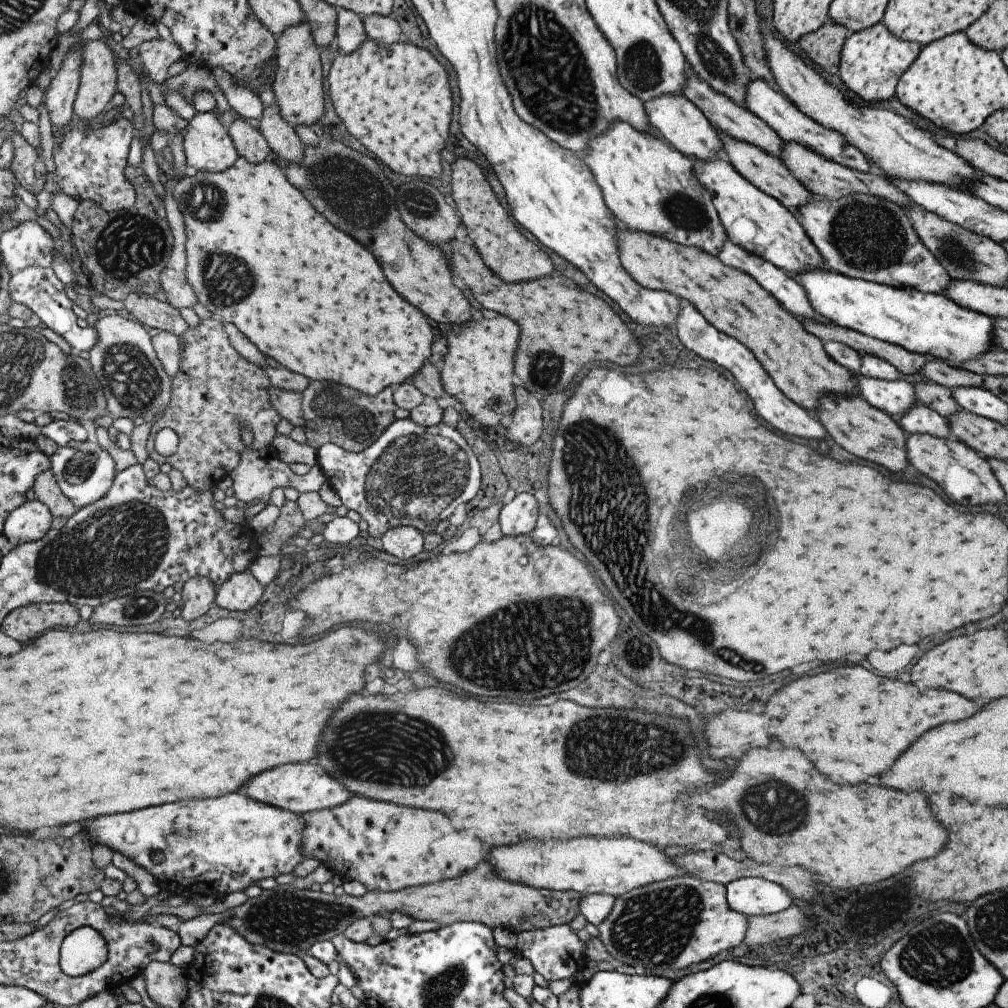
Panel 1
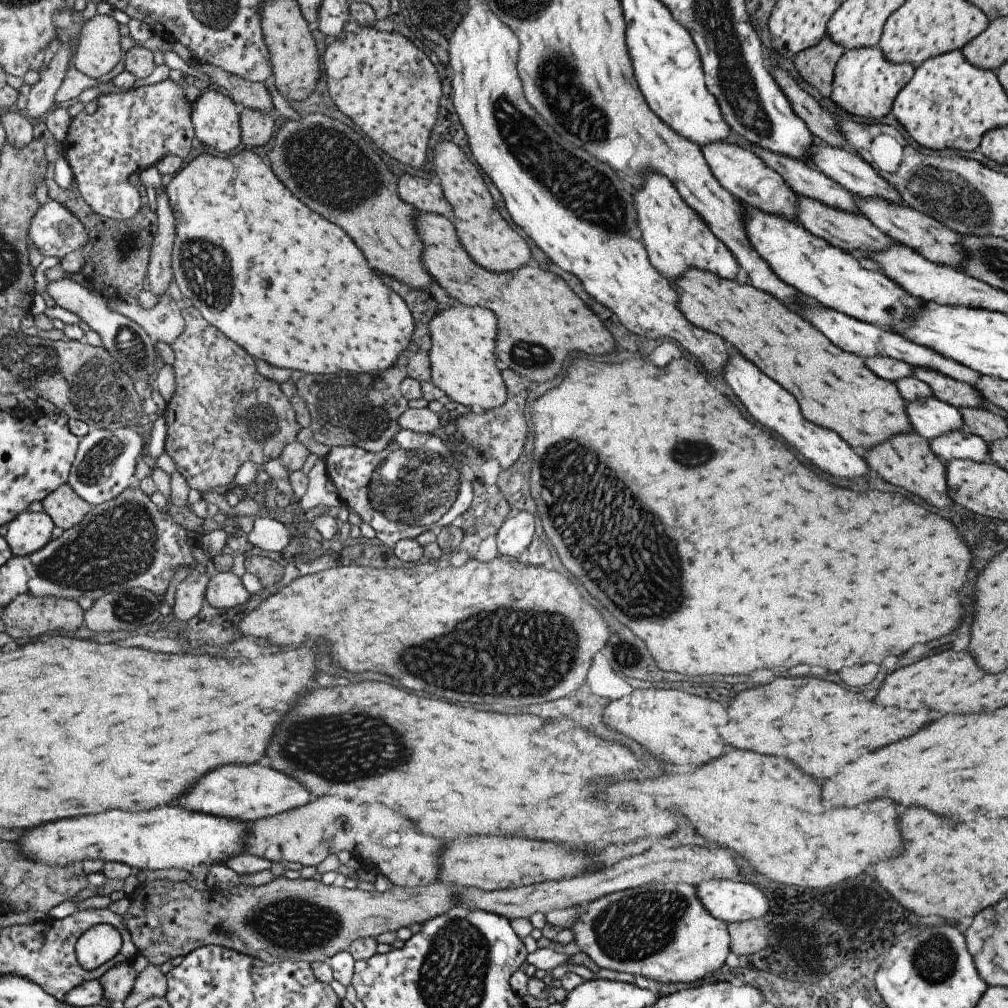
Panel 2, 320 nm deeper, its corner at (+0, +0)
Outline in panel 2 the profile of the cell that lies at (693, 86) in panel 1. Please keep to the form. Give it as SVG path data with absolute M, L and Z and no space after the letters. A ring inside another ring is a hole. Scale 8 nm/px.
M753 145L752 150L769 168L782 176L785 184L799 197L816 200L843 212L857 212L855 198L837 182L821 174L811 164L778 155Z

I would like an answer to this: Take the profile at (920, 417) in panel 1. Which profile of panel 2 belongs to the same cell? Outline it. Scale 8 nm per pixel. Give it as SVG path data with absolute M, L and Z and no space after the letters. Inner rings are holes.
M963 430L945 432L929 440L931 452L944 463L957 459L969 459L978 463L989 463L989 448L981 438Z

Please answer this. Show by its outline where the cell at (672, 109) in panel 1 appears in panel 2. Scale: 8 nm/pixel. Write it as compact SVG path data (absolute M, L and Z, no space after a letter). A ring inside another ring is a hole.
M723 141L707 143L700 149L715 180L742 204L770 215L784 217L788 221L795 221L798 202L796 193L785 184L781 175L769 168L753 151L748 152L735 144L725 144Z

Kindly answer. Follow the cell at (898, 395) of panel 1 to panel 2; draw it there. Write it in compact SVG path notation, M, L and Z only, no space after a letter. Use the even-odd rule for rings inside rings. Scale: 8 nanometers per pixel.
M934 397L907 401L904 409L911 430L924 438L928 444L929 440L933 440L945 432L967 431L967 428L963 428L959 410Z

